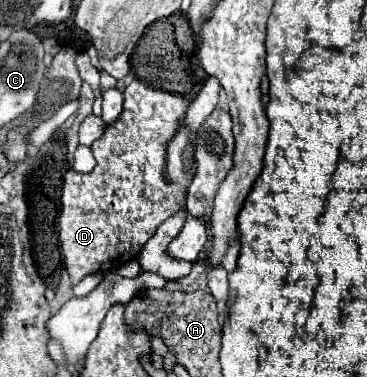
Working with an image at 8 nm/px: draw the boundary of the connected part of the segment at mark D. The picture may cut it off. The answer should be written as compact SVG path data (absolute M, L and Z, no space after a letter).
M134 79L124 89L124 111L110 123L104 135L92 143L96 167L90 173L68 171L60 198L58 239L72 285L86 275L106 273L118 269L140 253L140 247L156 233L168 217L188 213L186 193L196 173L193 158L188 183L174 183L168 179L162 155L166 155L168 141L184 127L184 117L190 101L182 95L172 95L152 89Z

